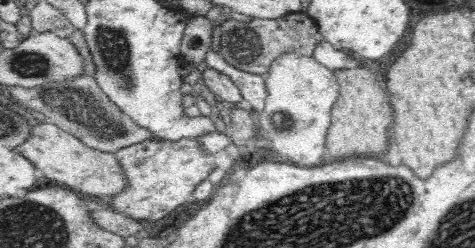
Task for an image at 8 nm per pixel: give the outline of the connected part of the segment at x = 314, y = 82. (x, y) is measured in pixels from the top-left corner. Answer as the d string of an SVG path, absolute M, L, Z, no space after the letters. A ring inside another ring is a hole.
M283 53L278 56L264 75L267 82L267 99L264 110L255 115L262 134L267 132L277 160L291 162L301 168L323 164L325 138L331 126L331 108L341 94L334 71L317 62L313 56Z

